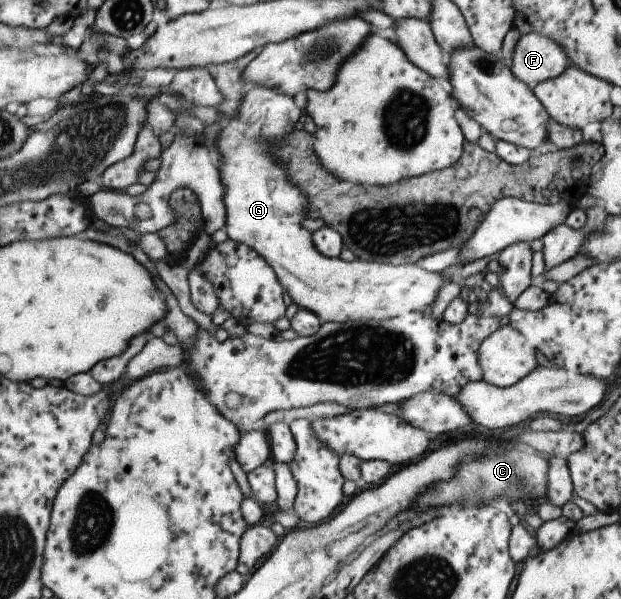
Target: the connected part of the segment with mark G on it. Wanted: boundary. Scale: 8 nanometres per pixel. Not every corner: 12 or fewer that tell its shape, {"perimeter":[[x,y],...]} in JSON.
{"perimeter":[[261,84],[217,138],[224,230],[323,322],[436,304],[440,272],[322,256],[271,144],[303,110]]}

